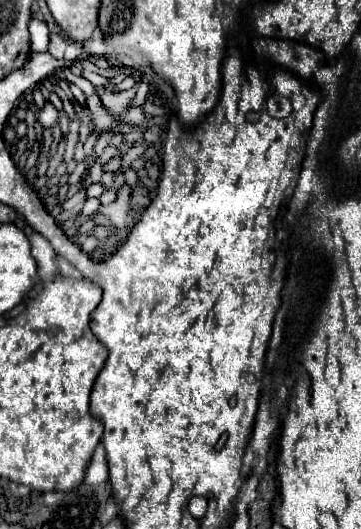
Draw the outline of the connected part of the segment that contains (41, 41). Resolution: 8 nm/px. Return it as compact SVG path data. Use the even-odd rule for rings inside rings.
M31 17L29 21L29 33L31 33L31 51L33 53L45 53L47 45L49 45L49 29L47 23Z

